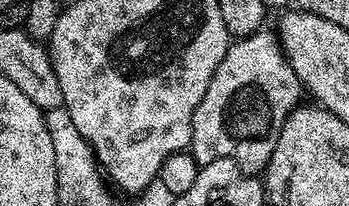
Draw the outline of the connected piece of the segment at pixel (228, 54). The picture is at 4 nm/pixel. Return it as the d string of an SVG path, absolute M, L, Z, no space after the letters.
M260 31L232 40L225 51L225 59L221 59L217 71L213 71L213 79L209 79L209 87L205 90L205 99L197 103L197 111L193 115L189 152L196 165L202 167L222 157L231 157L244 167L252 167L259 160L262 162L269 153L269 139L279 136L281 127L295 106L304 100L303 85L287 61L278 37L274 32L267 32Z

